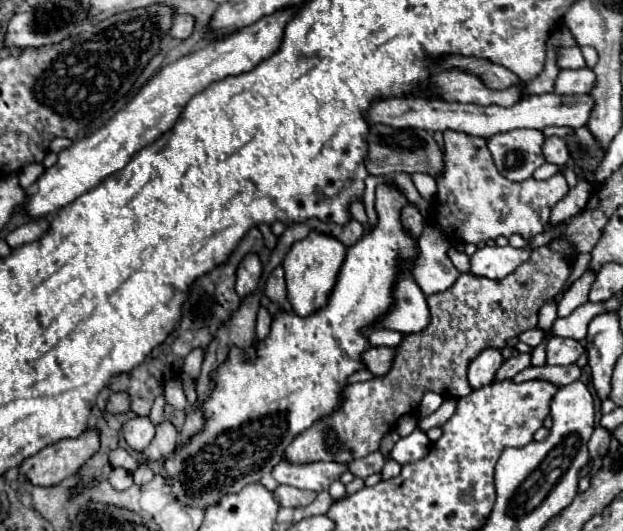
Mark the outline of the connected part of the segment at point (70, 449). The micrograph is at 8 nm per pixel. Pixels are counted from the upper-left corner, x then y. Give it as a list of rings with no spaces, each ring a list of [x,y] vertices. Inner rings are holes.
[[[87,429],[77,439],[63,439],[43,447],[19,465],[19,475],[39,487],[51,487],[77,473],[77,469],[99,449],[99,433]]]

